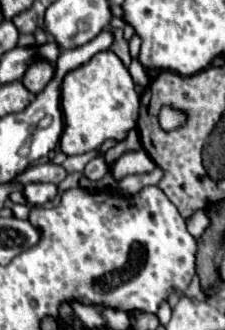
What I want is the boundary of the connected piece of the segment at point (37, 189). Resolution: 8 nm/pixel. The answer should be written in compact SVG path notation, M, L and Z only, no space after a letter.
M31 183L23 189L23 195L29 205L43 205L57 195L55 183Z

